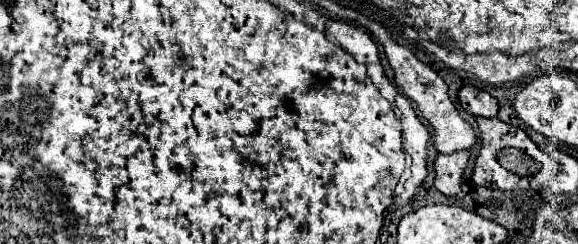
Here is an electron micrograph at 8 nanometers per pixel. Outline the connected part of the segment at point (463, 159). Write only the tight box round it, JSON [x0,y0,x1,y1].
[435,151,469,195]

